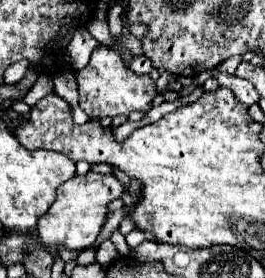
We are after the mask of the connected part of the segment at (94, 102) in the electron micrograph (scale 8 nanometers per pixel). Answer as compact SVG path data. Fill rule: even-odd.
M98 45L92 51L88 65L76 71L76 83L78 83L78 95L80 95L78 105L84 109L84 113L90 119L130 115L132 111L148 111L152 99L158 93L156 83L150 75L134 73L122 61L120 53L114 47L106 47L106 45Z

